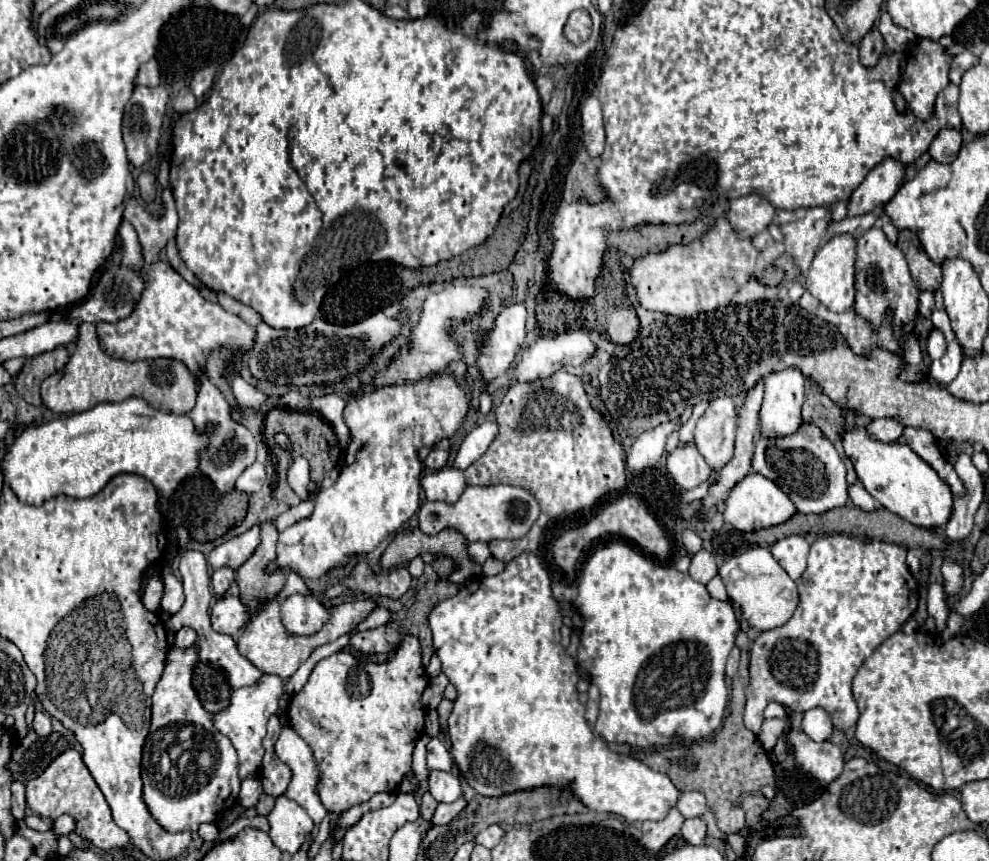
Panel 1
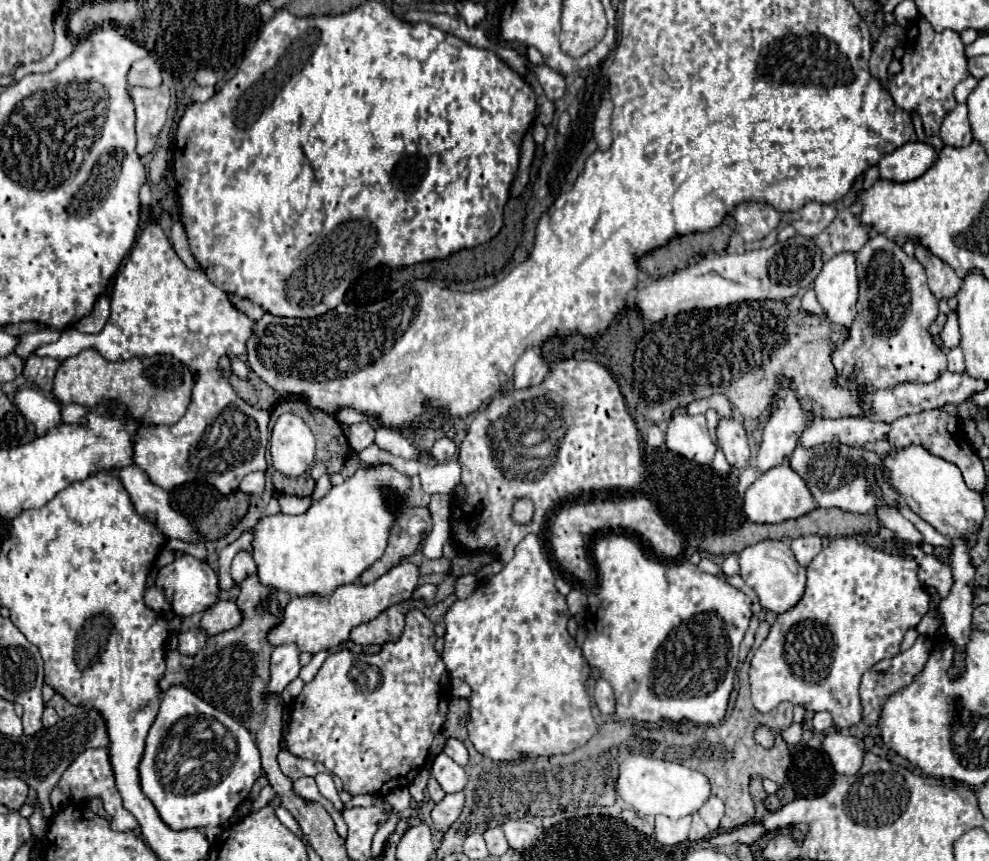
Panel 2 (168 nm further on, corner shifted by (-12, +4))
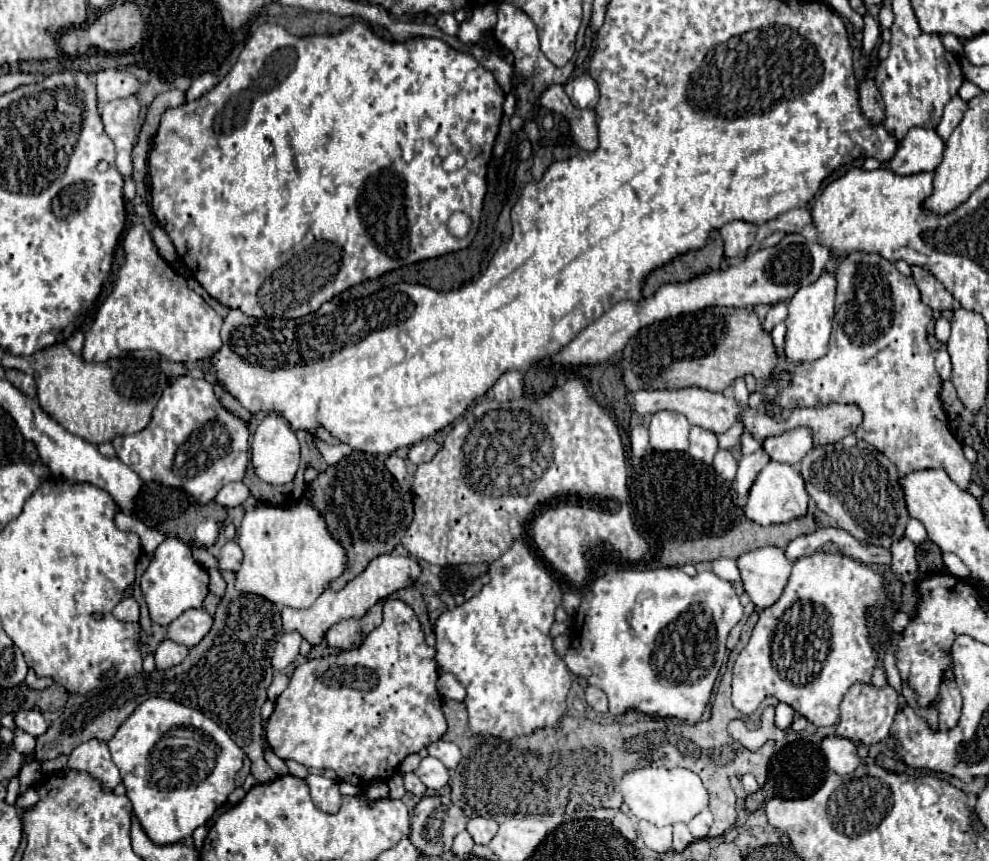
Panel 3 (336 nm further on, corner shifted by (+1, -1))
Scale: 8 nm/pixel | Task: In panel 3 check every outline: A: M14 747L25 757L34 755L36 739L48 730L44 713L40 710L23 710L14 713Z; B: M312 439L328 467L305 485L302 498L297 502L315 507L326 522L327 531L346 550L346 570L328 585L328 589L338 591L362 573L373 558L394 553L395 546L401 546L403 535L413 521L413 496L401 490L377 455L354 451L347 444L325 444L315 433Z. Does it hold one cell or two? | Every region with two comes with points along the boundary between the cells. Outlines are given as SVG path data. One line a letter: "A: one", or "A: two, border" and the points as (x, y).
A: two, border (14, 727), (22, 729), (35, 739)
B: two, border (354, 451), (348, 453), (341, 460), (328, 465)

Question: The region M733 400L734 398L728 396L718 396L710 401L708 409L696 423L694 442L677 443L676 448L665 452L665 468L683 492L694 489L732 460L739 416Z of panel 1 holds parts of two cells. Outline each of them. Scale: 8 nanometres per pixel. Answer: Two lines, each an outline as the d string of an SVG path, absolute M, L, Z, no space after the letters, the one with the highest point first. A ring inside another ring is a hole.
M718 396L710 401L708 409L696 423L694 444L714 473L734 456L739 414L733 400L728 396Z
M694 442L677 443L676 448L665 452L664 459L668 474L683 492L694 489L714 473Z

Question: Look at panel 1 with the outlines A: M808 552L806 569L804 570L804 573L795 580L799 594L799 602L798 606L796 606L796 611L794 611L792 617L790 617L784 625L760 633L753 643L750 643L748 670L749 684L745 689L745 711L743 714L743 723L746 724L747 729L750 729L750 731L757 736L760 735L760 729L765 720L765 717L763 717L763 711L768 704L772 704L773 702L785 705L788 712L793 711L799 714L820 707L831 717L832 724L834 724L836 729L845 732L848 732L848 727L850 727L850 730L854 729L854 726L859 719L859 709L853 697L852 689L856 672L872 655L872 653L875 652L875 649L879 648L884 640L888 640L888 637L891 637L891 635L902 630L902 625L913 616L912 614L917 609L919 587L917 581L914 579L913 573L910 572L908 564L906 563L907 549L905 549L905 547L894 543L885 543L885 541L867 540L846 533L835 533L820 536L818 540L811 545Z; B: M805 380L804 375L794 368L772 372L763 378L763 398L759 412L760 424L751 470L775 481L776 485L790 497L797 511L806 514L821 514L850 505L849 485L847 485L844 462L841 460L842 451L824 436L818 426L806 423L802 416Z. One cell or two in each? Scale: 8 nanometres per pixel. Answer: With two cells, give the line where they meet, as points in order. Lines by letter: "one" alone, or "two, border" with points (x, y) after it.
A: one
B: two, border (806, 423), (796, 432), (777, 439), (757, 437)

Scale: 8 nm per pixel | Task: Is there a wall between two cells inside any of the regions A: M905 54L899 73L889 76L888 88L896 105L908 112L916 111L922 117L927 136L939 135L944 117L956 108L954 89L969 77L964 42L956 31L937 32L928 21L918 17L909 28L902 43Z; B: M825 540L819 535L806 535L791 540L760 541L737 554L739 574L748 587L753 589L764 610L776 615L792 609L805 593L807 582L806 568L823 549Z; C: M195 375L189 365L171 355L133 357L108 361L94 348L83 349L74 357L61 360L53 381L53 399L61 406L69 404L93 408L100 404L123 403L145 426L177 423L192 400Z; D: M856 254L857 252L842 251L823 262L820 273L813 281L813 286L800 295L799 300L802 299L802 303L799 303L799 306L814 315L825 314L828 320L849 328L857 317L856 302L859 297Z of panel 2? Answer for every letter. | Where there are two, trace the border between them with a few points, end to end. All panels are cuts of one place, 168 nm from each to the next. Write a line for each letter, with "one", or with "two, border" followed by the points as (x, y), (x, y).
A: one
B: two, border (789, 540), (788, 544), (791, 553), (795, 560), (805, 568)
C: one
D: two, border (813, 286), (816, 299), (825, 313)

